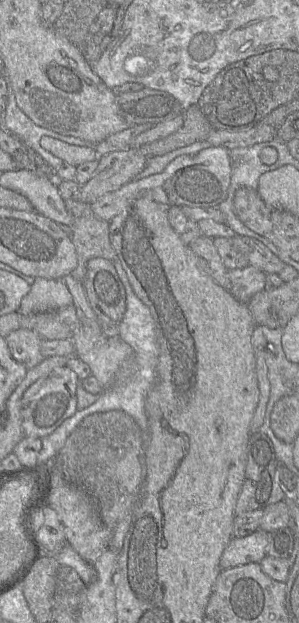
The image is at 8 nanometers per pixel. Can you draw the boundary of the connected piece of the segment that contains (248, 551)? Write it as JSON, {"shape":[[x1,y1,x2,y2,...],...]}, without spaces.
{"shape":[[261,529,245,537,233,537,221,556,221,570,248,563,260,563,266,556,268,537,269,533]]}

